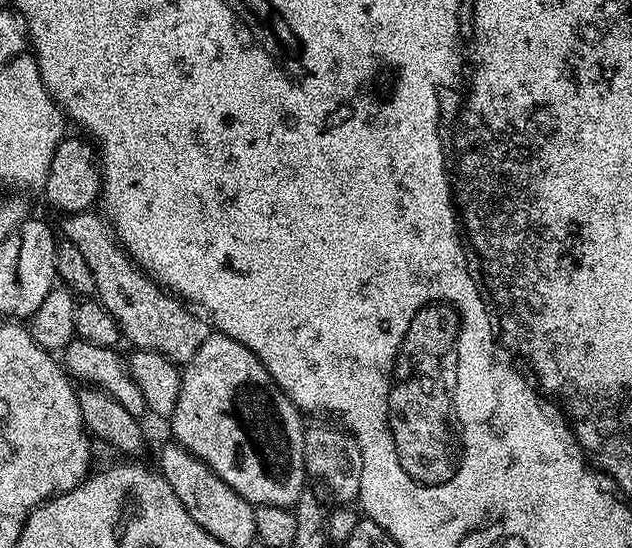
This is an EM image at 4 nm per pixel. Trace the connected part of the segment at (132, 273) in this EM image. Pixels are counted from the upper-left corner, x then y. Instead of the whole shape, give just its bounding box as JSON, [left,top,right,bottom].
[60,212,210,367]

